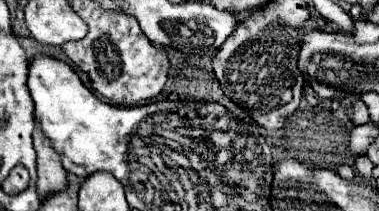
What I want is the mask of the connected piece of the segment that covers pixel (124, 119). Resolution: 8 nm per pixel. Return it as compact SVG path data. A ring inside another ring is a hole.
M38 54L30 66L28 90L36 104L34 116L44 134L52 140L56 152L62 156L64 168L78 178L88 178L90 174L104 170L124 186L126 180L132 184L132 170L126 166L128 154L132 154L132 138L136 138L136 130L144 130L144 124L152 126L154 114L170 112L174 108L174 104L168 100L138 108L116 108L104 104L82 84L80 76L66 62L44 54Z

